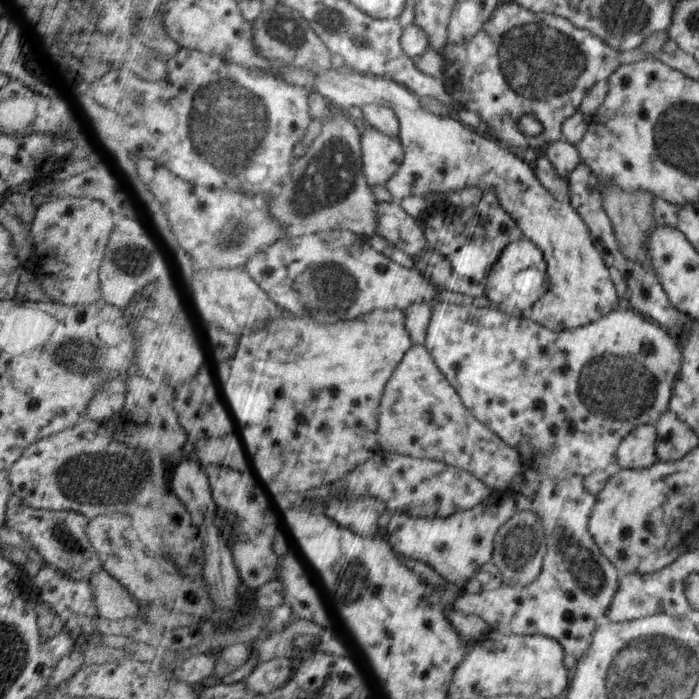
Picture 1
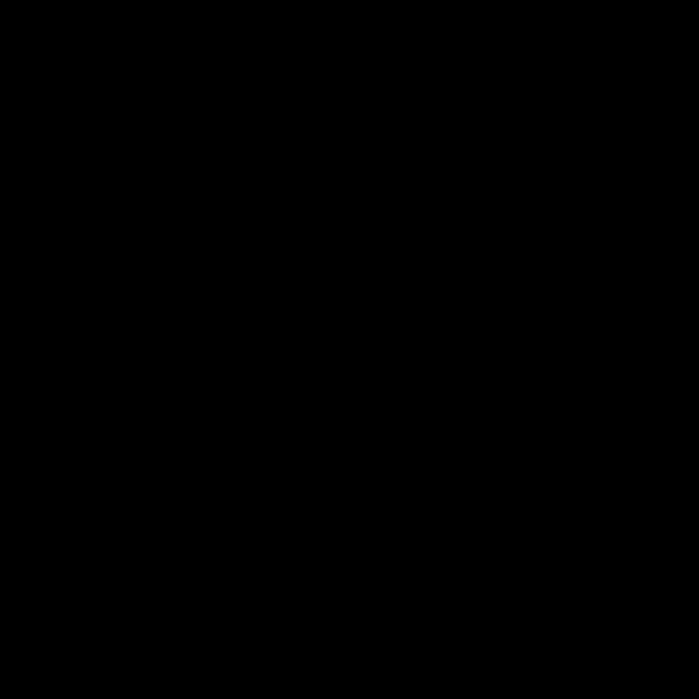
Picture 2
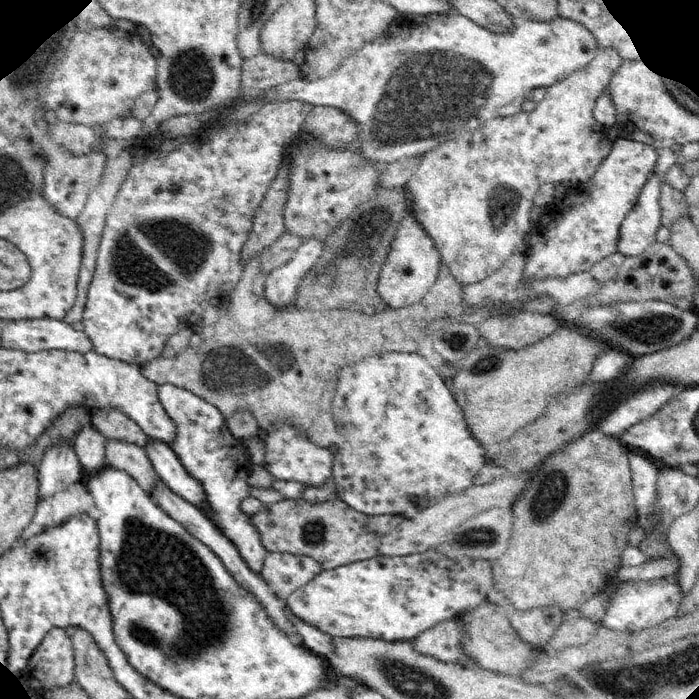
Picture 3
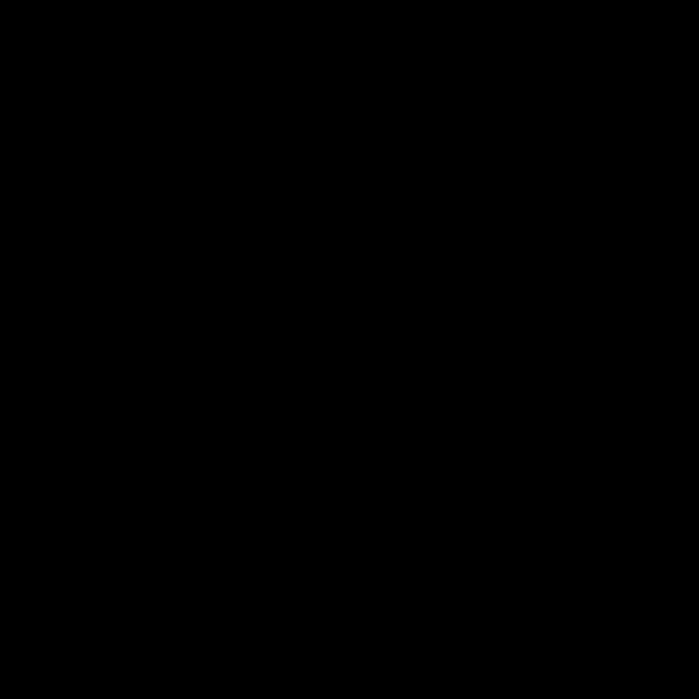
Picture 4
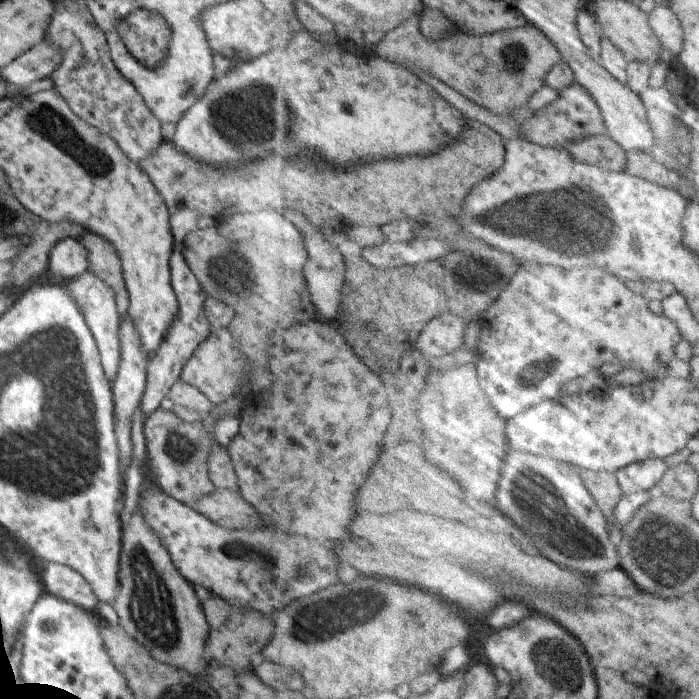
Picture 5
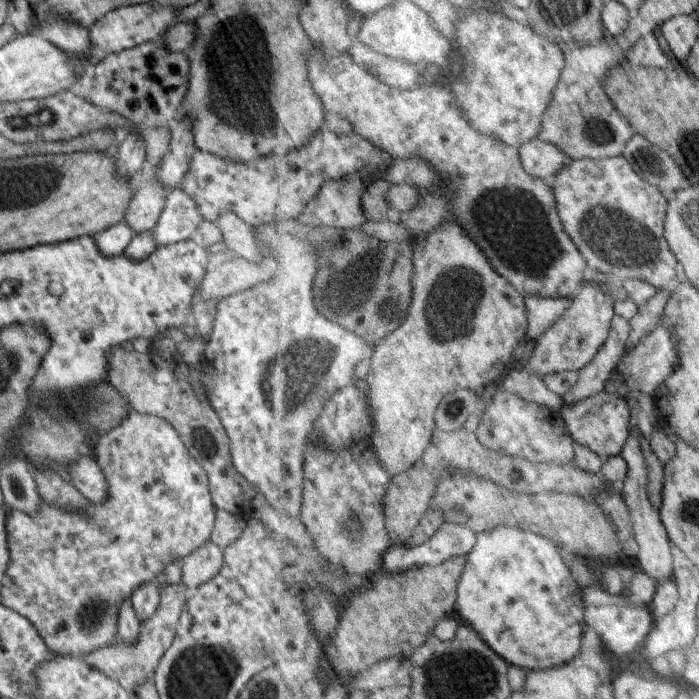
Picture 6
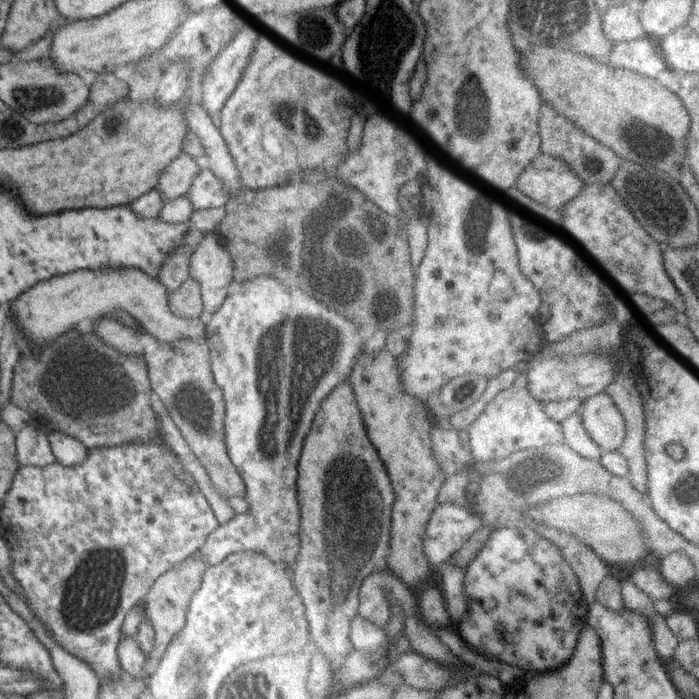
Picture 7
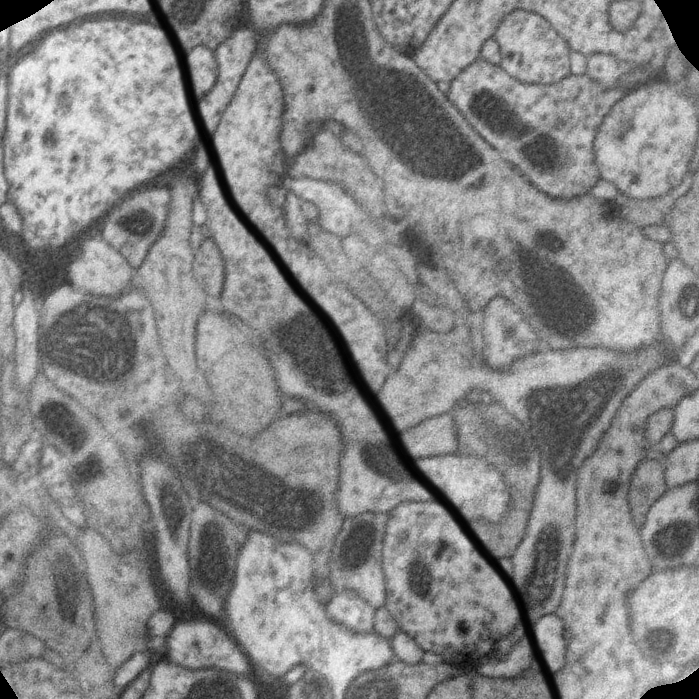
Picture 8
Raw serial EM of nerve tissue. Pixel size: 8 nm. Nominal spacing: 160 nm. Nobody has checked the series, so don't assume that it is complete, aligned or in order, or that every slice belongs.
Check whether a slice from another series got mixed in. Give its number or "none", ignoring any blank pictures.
1

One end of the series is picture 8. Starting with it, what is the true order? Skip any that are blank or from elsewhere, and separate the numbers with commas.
8, 5, 3, 6, 7

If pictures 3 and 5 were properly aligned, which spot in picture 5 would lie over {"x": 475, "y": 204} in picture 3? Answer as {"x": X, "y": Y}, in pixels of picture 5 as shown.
{"x": 541, "y": 335}

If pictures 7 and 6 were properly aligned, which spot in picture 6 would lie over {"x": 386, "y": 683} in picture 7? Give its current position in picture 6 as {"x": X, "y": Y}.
{"x": 390, "y": 687}

